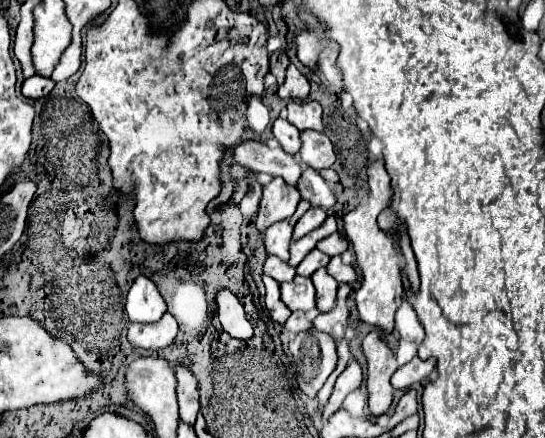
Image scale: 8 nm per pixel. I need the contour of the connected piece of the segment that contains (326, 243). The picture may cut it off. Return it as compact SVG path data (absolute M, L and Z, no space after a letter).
M334 233L332 237L326 237L324 241L320 241L318 249L320 249L322 253L330 255L330 257L342 255L342 253L348 249L348 241L346 241L346 237L344 237L342 233Z

